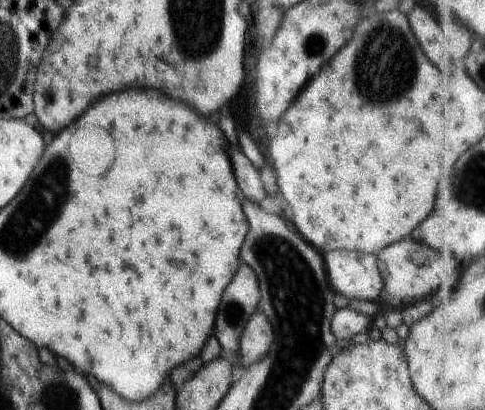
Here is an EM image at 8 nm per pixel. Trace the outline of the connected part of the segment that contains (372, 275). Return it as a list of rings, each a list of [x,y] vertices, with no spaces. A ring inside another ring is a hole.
[[[329,251],[322,256],[334,292],[362,301],[374,301],[380,295],[384,284],[374,254]]]

